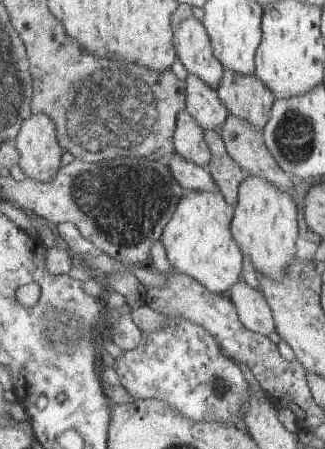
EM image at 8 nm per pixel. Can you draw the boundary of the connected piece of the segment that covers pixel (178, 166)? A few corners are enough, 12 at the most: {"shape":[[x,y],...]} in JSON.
{"shape":[[173,154],[173,176],[190,192],[220,192],[205,166]]}

